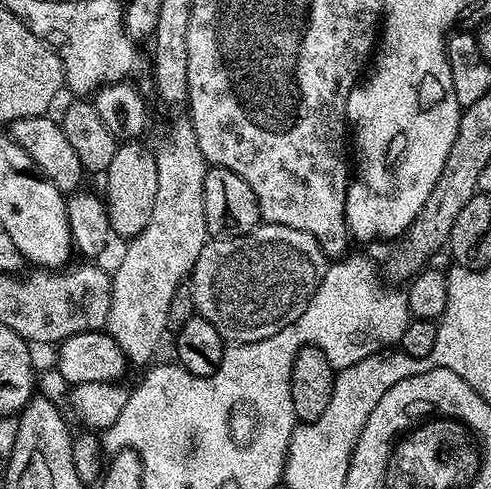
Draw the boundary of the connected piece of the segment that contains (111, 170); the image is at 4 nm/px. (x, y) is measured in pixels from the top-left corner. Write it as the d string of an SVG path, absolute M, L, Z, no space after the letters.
M142 141L124 142L119 145L117 152L113 152L113 161L109 163L109 168L105 171L107 178L107 194L105 201L107 203L107 215L111 221L111 233L123 237L123 240L136 238L145 228L149 216L153 212L153 200L157 196L157 160L155 159L155 150L152 147L142 146Z

